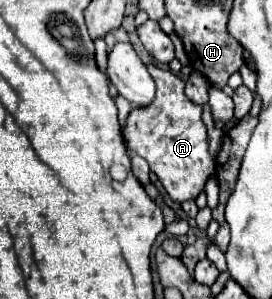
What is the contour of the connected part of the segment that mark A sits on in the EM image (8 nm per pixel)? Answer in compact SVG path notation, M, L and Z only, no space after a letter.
M149 65L149 73L157 83L157 97L147 107L135 107L125 125L125 141L129 153L143 157L161 181L163 189L177 203L197 199L209 177L215 175L215 159L209 155L207 129L201 119L201 105L195 105L183 93L185 81L167 69Z

